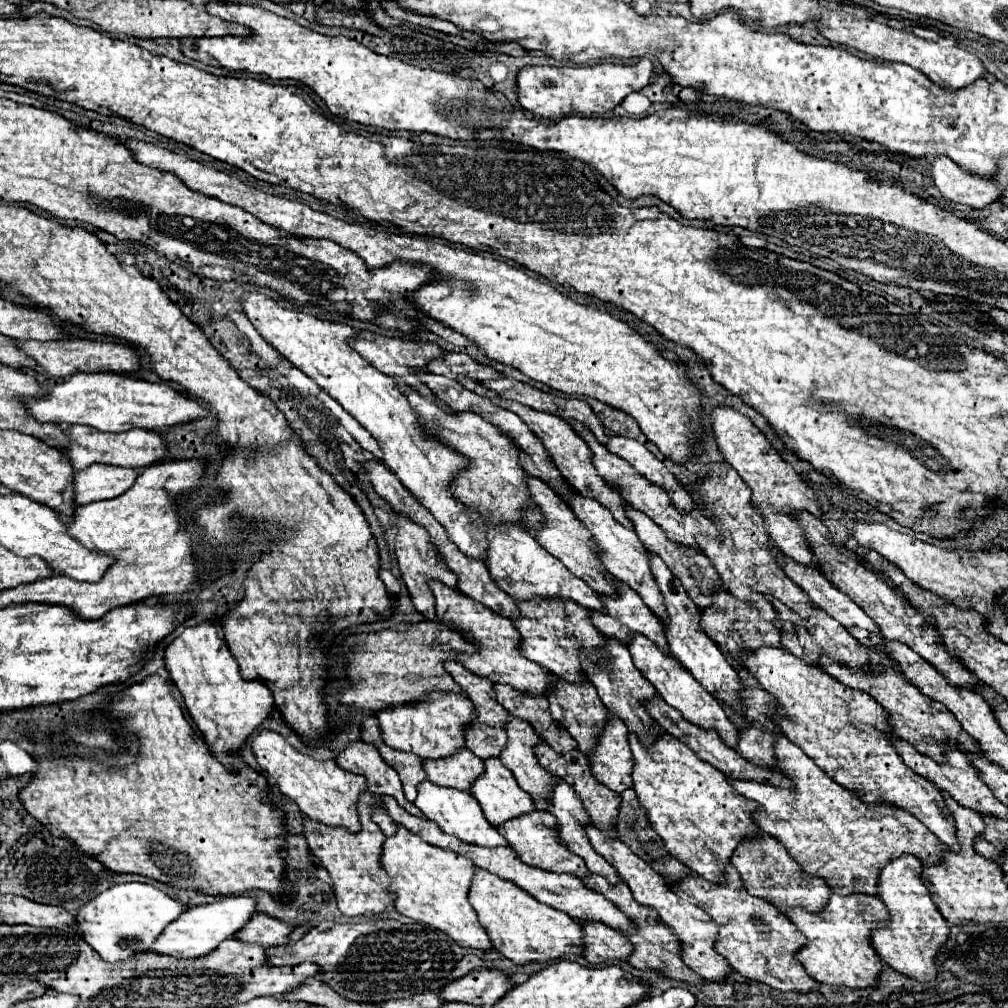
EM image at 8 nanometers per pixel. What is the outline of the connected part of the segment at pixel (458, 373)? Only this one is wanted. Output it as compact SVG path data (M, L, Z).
M446 353L444 359L430 361L428 367L430 367L430 373L436 373L436 375L446 375L452 379L468 377L476 383L500 377L500 373L496 369L492 369L488 365L480 365L464 353Z

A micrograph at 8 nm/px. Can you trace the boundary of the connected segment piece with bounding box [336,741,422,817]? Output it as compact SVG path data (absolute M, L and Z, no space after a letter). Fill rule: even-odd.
M356 741L348 745L336 759L336 763L350 773L364 775L368 779L368 789L376 795L390 795L394 797L406 811L412 815L422 815L420 809L416 809L402 793L402 783L398 779L398 773L380 757L374 745L368 745L364 741Z

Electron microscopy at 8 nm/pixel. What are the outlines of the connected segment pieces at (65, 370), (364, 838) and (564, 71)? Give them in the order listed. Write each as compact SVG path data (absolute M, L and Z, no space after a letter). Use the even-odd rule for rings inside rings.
M68 339L68 341L26 341L18 347L36 359L36 363L46 371L48 377L66 379L78 371L114 371L114 373L136 373L140 371L138 353L122 343L90 341L90 339Z
M364 793L364 801L360 801L362 831L356 835L338 827L324 827L310 819L304 821L304 835L308 839L310 851L320 861L320 865L330 873L334 881L338 907L348 917L358 917L358 915L368 915L368 913L380 915L394 905L394 895L388 891L392 879L380 865L386 837L380 831L380 827L370 819L372 805L374 805L372 793Z
M642 57L638 63L600 63L592 67L532 67L526 65L516 77L518 85L518 103L542 117L542 119L560 119L566 115L604 115L622 103L632 91L640 91L648 85L652 75L650 59Z

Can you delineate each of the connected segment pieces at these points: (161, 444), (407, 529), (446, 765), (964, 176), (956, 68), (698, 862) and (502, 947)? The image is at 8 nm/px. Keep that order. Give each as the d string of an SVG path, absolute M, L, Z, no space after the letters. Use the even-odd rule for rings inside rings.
M72 425L66 429L66 433L70 435L70 449L64 453L70 457L76 471L90 467L92 463L106 463L116 467L148 467L158 461L164 461L168 453L168 441L162 433L140 429L140 427L122 433L102 433L92 427Z
M398 515L398 539L396 539L396 559L398 559L398 567L402 573L402 579L412 595L412 603L414 607L430 621L438 621L436 619L436 601L432 595L432 589L428 587L430 579L436 579L440 583L444 583L450 589L458 589L458 579L452 571L448 571L448 567L442 563L442 559L438 557L436 549L432 549L432 543L428 543L428 531L424 531L424 527L412 523L410 519L404 519L402 515Z
M456 751L452 759L438 759L436 763L424 763L424 771L434 785L454 787L470 791L472 783L484 773L484 761L472 755L472 751Z
M938 157L932 163L932 177L946 199L970 205L974 209L984 209L1000 199L1000 189L992 179L970 175L948 157Z
M832 11L824 21L818 23L818 31L828 41L856 49L856 51L862 51L874 59L906 63L906 65L922 71L930 81L934 81L940 87L960 89L960 87L974 83L980 77L986 77L986 69L984 69L982 61L976 55L964 51L962 47L942 47L934 41L920 39L914 33L892 29L883 20L878 23L872 19L856 19L854 15L848 15L842 11Z
M668 733L658 735L652 747L644 747L636 739L636 735L628 735L628 741L634 755L634 771L632 771L634 791L640 803L644 805L644 809L648 811L654 831L662 837L668 851L678 861L686 863L694 873L698 873L700 877L712 883L724 883L724 871L730 865L730 859L736 847L746 837L752 837L756 835L756 831L760 831L760 827L752 819L752 815L756 813L756 803L752 803L750 799L744 799L742 795L736 795L736 791L732 791L722 771L700 761L690 747L686 747L684 743L680 743L676 737Z
M476 867L474 883L470 889L470 903L476 909L482 927L488 931L494 949L516 965L548 963L568 955L584 955L584 931L578 921L536 901L524 889L500 879L498 875L480 871Z

